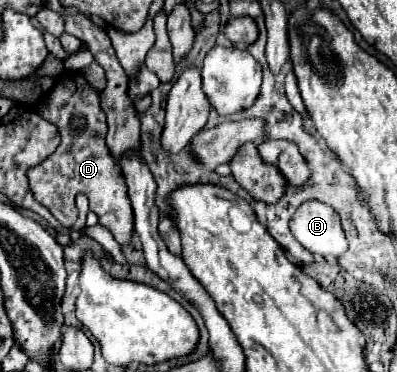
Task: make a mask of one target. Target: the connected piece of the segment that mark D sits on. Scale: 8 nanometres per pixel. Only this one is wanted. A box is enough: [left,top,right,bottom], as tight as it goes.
[27,71,135,245]

